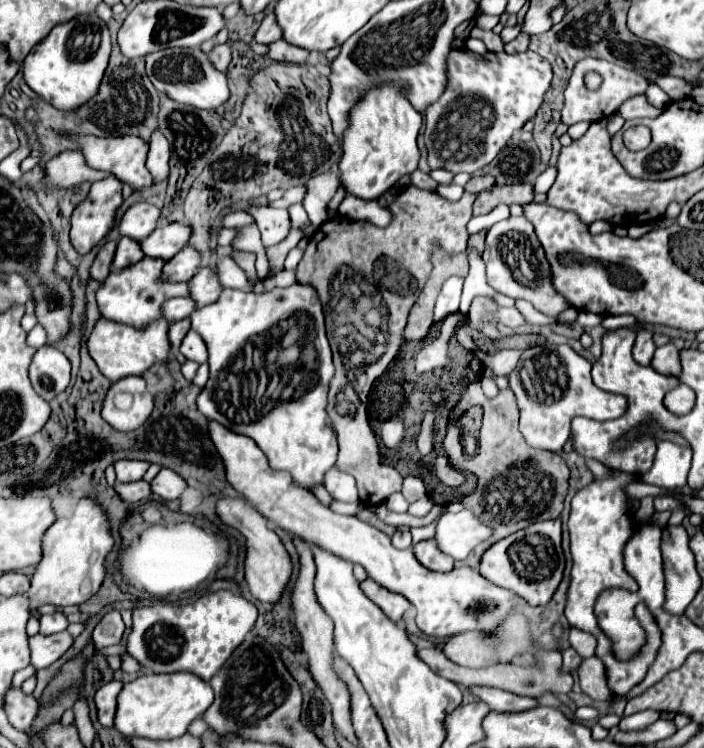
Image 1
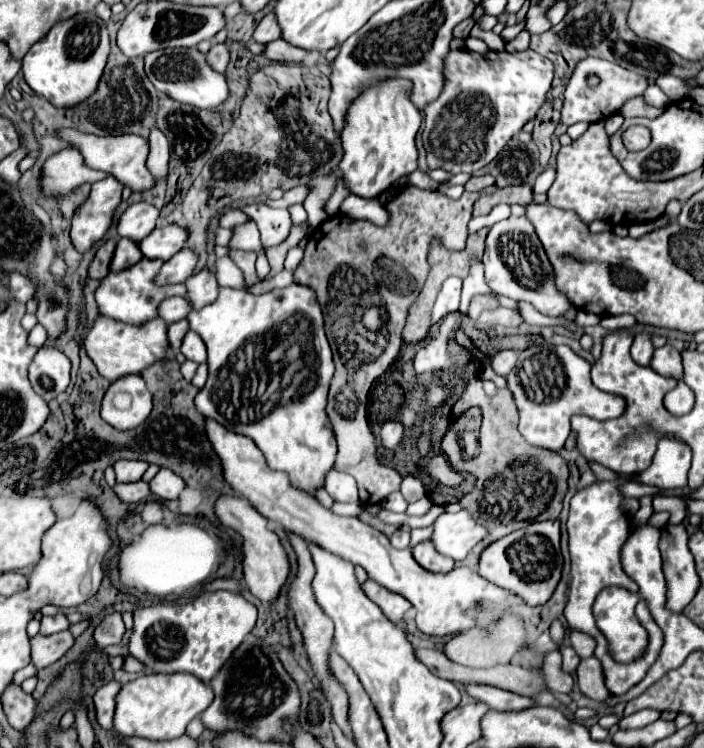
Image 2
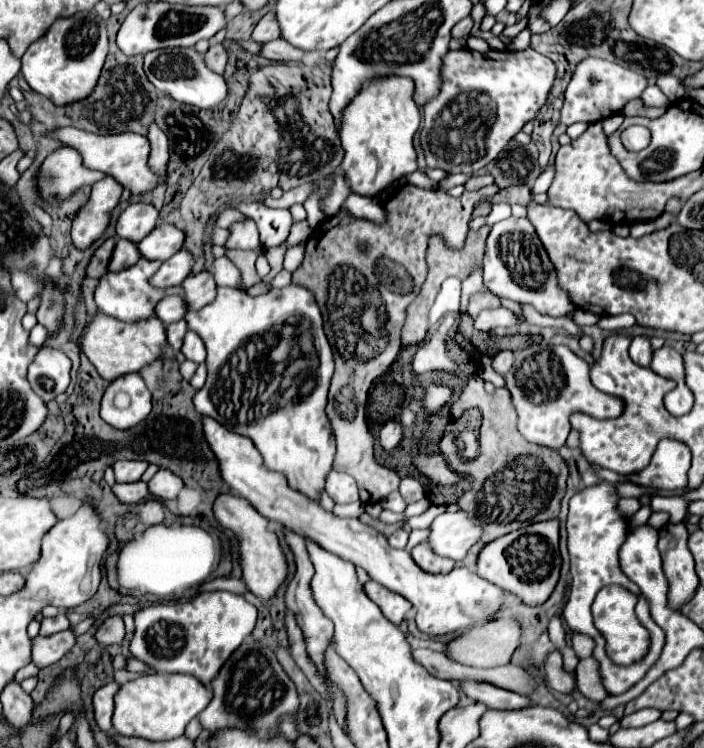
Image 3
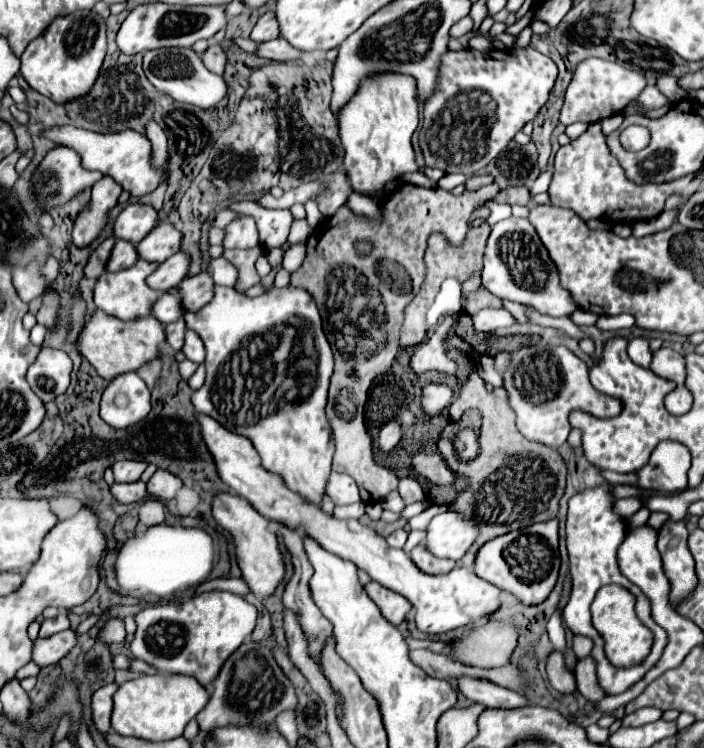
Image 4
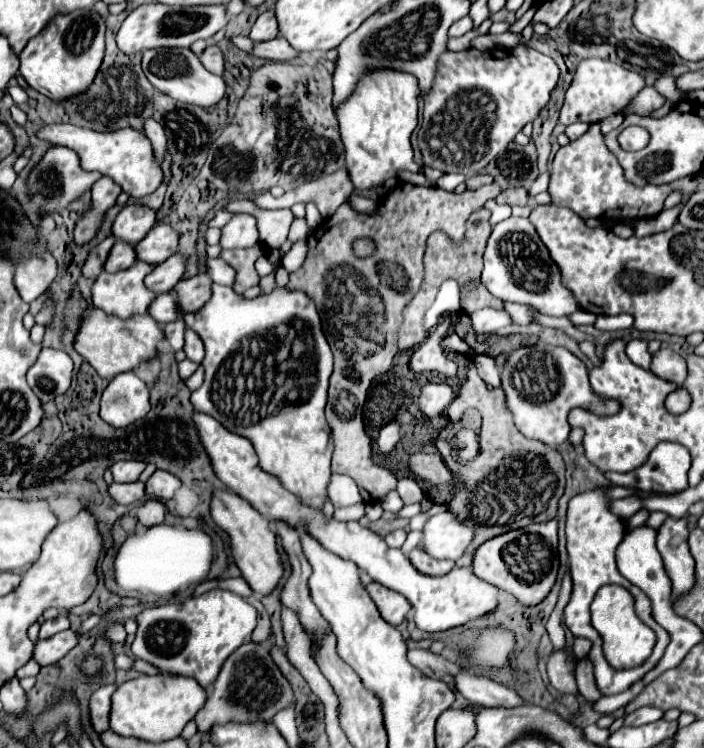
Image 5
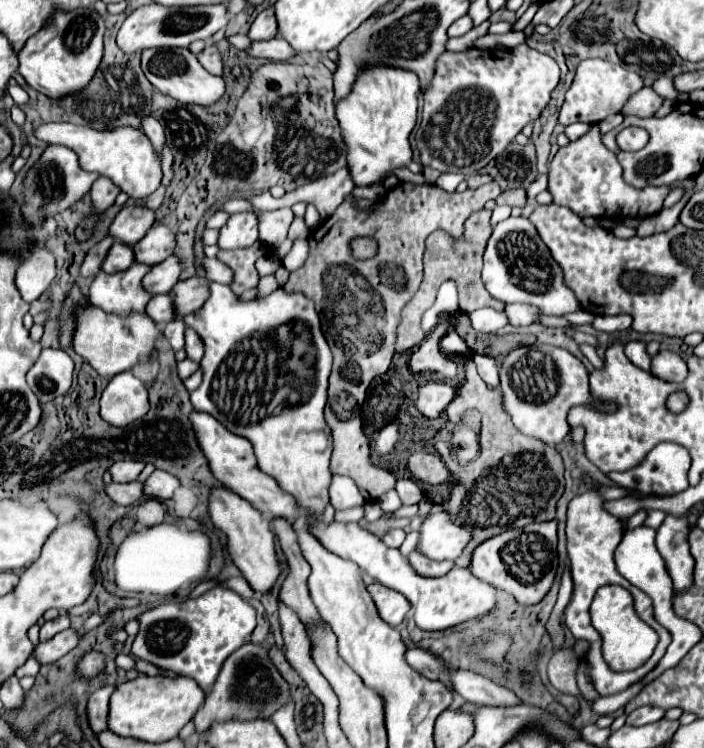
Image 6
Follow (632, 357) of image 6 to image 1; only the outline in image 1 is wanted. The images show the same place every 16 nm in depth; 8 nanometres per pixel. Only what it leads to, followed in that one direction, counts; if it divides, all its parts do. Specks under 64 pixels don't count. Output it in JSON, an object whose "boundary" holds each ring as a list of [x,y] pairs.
{"boundary":[[[640,330],[638,336],[636,336],[636,344],[634,344],[634,360],[642,366],[650,366],[652,362],[652,356],[654,356],[654,340],[652,340],[652,332],[650,330]]]}

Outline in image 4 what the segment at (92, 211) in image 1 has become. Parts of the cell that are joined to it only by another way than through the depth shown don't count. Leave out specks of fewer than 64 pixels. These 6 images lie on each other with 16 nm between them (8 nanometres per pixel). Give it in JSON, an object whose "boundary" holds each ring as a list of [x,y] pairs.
{"boundary":[[[104,176],[92,186],[92,198],[78,214],[72,228],[72,240],[78,248],[90,246],[102,234],[108,222],[108,212],[118,204],[120,194],[120,184],[116,184],[110,176]]]}

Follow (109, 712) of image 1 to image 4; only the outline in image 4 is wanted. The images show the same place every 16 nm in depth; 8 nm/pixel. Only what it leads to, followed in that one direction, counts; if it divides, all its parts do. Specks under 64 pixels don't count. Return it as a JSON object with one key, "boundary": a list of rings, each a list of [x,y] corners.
{"boundary":[[[112,682],[112,684],[106,684],[102,688],[98,688],[92,696],[92,714],[94,714],[94,722],[96,722],[96,728],[102,730],[102,732],[110,732],[112,726],[110,726],[110,718],[112,718],[112,696],[114,692],[118,690],[118,684]]]}

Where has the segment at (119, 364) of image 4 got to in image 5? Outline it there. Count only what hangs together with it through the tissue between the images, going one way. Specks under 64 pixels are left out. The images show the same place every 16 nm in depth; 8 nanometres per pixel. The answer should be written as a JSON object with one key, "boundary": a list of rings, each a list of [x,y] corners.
{"boundary":[[[96,308],[92,312],[86,312],[74,346],[78,354],[84,356],[102,378],[112,380],[114,376],[130,372],[142,362],[152,360],[158,354],[156,346],[160,340],[164,340],[164,332],[152,316],[134,316],[130,320],[122,320]]]}

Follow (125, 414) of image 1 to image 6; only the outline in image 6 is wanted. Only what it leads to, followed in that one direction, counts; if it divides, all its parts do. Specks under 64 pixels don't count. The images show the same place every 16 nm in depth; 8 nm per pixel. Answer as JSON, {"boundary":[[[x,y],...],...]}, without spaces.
{"boundary":[[[122,372],[114,376],[102,392],[100,416],[118,428],[124,428],[150,410],[148,388],[132,372]]]}

